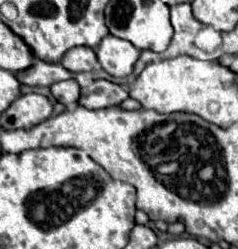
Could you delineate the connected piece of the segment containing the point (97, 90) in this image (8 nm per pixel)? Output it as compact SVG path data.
M94 81L92 85L80 91L78 103L88 109L104 109L104 107L120 105L124 99L128 99L128 95L126 89L122 89L120 85L110 81Z

